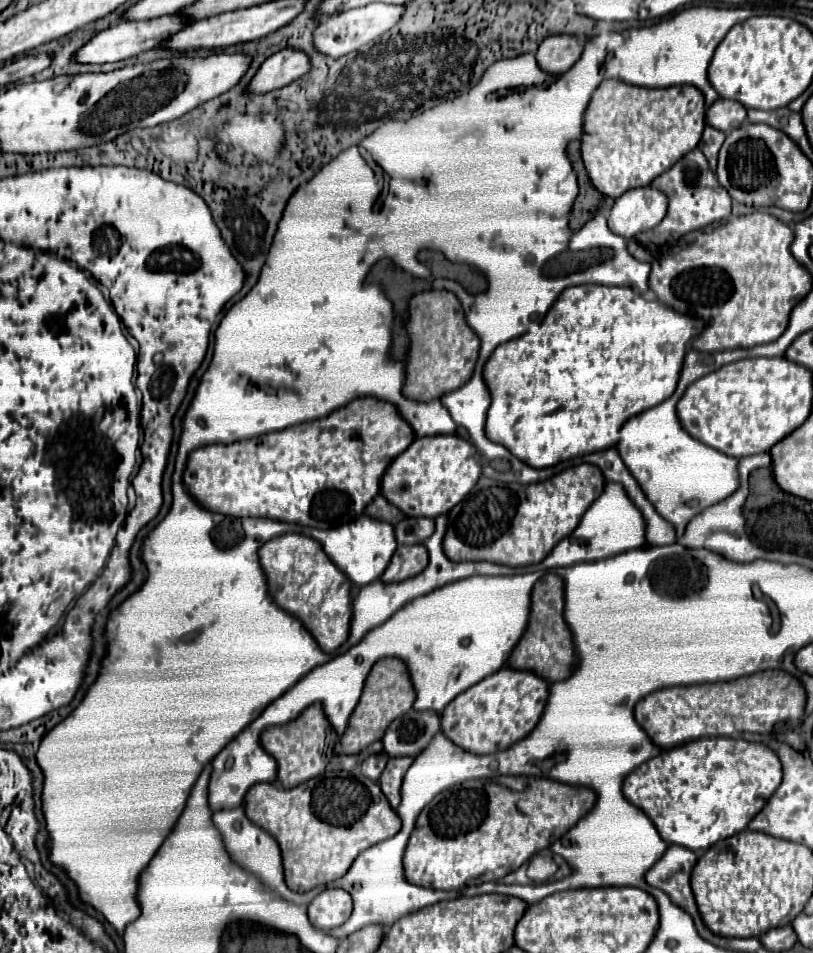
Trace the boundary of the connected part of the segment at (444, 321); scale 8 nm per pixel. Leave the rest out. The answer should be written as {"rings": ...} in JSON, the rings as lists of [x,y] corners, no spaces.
{"rings":[[[428,290],[420,292],[410,300],[410,320],[408,320],[408,334],[410,334],[410,354],[406,360],[406,384],[404,384],[404,394],[412,400],[428,402],[442,398],[444,394],[464,386],[472,378],[472,370],[478,360],[478,350],[480,350],[480,338],[476,332],[468,326],[464,318],[464,310],[460,300],[448,292],[448,290]]]}

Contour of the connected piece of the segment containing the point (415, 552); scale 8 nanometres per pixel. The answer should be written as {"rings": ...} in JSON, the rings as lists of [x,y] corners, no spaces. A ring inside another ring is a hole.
{"rings":[[[424,544],[398,546],[388,570],[382,574],[382,582],[400,582],[420,574],[428,566],[428,550]]]}

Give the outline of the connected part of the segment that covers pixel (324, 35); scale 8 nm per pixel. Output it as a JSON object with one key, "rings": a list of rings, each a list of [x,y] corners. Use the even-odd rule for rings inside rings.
{"rings":[[[380,2],[368,4],[364,8],[354,8],[354,10],[346,10],[346,12],[334,14],[334,16],[330,16],[330,18],[320,22],[320,26],[314,32],[314,44],[316,44],[316,48],[320,52],[324,52],[324,54],[328,54],[332,58],[344,56],[344,54],[354,52],[360,46],[372,42],[380,34],[386,34],[392,26],[396,26],[396,22],[400,22],[402,14],[404,14],[404,6],[380,4]]]}

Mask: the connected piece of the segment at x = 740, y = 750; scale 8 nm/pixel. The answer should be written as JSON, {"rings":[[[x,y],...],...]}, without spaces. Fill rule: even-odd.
{"rings":[[[698,738],[672,750],[662,750],[652,760],[638,766],[624,780],[624,796],[654,822],[656,830],[668,844],[678,844],[694,852],[708,850],[718,840],[742,832],[748,822],[766,806],[768,798],[782,782],[780,758],[768,744],[748,742],[742,738]]]}

